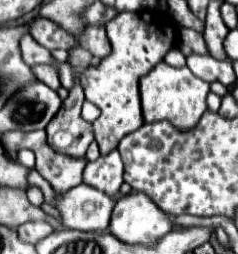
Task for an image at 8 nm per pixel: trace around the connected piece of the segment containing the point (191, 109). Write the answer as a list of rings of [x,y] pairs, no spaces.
[[[160,62],[146,76],[140,78],[140,98],[142,98],[144,122],[168,120],[176,128],[190,130],[198,124],[200,116],[208,110],[208,104],[206,104],[208,92],[210,92],[210,84],[194,76],[188,66],[172,68],[166,62]]]

